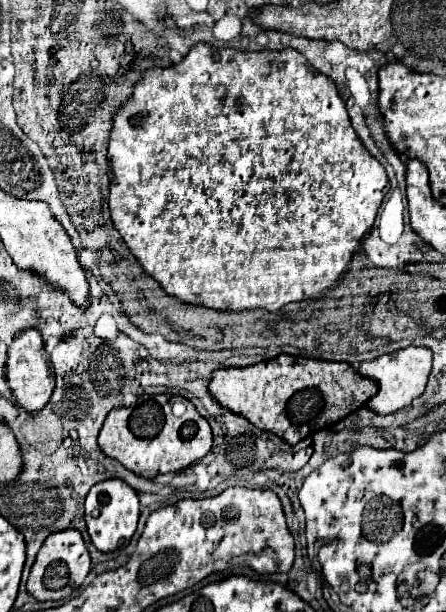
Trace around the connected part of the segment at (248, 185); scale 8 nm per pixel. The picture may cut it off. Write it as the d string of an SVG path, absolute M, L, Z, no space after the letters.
M197 43L181 63L167 69L149 69L135 85L131 99L113 117L109 163L111 217L115 217L117 231L141 263L143 271L151 275L167 295L219 311L277 311L287 303L315 299L323 291L331 289L353 259L353 253L361 245L363 237L373 229L377 209L389 191L385 167L363 147L349 121L345 101L339 97L337 87L325 75L315 75L315 69L295 49L239 51Z

